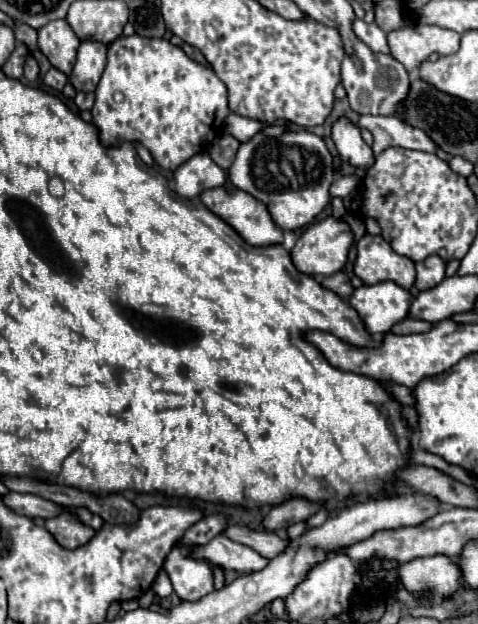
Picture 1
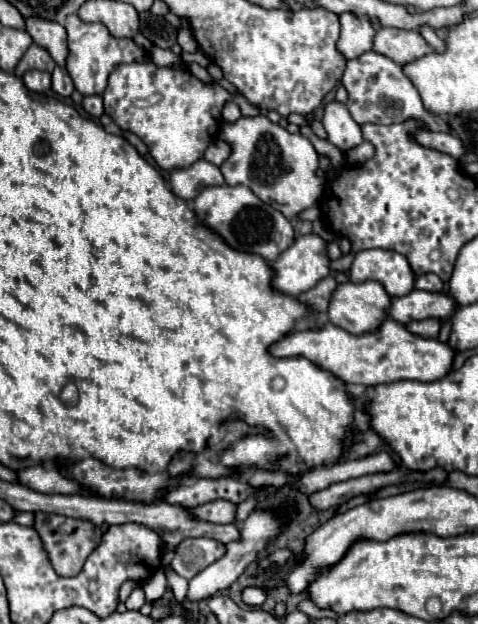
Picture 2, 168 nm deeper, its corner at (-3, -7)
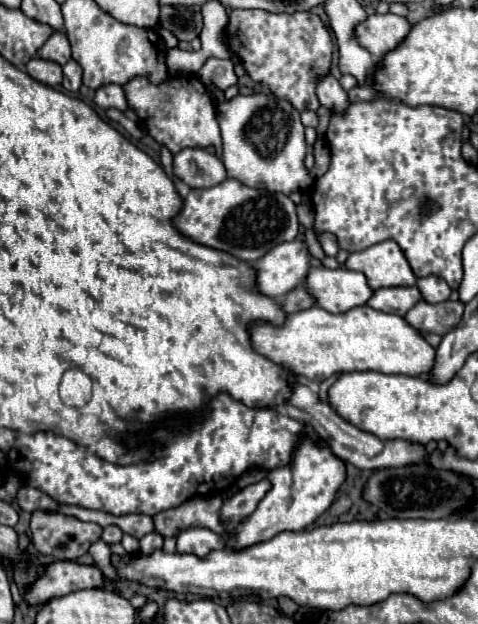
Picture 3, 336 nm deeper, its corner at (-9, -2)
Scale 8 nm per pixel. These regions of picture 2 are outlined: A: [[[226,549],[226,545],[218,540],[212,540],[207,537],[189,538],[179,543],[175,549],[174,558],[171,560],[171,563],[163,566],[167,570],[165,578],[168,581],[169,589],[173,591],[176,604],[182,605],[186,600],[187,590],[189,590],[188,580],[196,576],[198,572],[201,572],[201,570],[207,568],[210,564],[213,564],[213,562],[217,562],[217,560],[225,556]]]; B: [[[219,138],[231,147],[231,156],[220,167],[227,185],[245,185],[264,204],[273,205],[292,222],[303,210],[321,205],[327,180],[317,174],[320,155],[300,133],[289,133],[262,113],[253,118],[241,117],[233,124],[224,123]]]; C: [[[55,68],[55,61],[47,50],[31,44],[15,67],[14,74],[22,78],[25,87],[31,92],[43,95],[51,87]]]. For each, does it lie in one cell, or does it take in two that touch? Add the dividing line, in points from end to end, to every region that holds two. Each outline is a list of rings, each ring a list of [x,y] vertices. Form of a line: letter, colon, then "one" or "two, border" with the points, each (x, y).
A: two, border (168, 564), (176, 573), (187, 580)
B: one
C: two, border (51, 74), (45, 70), (29, 69), (22, 77)

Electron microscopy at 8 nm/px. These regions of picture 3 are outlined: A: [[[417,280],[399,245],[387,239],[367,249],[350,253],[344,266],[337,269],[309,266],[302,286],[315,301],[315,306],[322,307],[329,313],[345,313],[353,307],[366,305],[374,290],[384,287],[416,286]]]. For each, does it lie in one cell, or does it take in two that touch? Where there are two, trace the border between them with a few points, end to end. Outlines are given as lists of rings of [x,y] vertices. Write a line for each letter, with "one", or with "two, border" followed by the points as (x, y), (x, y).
A: two, border (344, 266), (360, 272), (365, 277), (366, 282), (374, 289)

